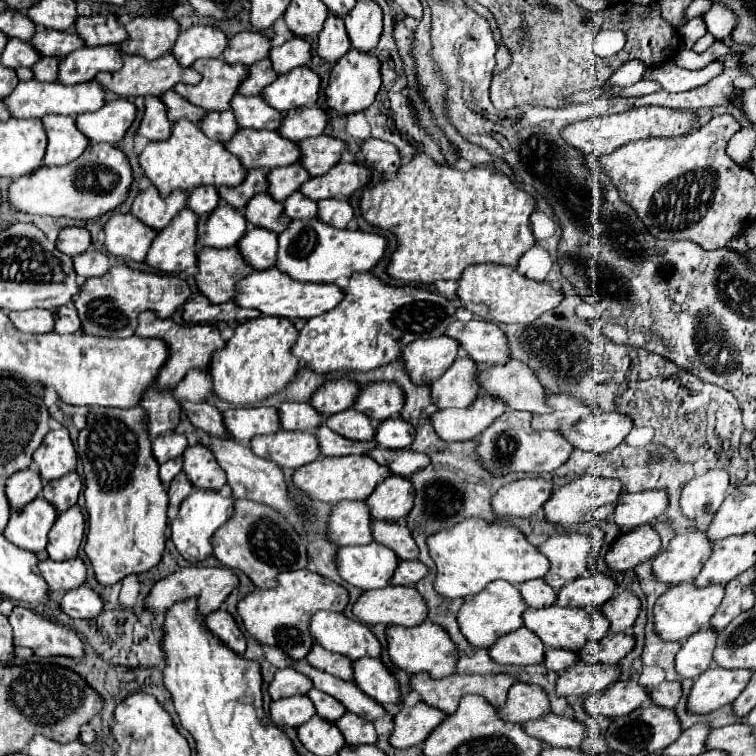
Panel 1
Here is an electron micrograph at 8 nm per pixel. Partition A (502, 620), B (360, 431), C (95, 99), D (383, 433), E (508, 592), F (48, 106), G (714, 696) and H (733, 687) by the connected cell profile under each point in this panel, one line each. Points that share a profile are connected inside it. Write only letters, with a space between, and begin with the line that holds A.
A E
B
C F
D
G H

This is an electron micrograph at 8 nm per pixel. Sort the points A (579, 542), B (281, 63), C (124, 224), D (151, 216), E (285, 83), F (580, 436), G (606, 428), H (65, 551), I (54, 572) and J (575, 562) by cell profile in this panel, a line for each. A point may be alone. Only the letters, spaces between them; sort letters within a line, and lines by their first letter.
A J
B
C
D
E
F G
H
I

